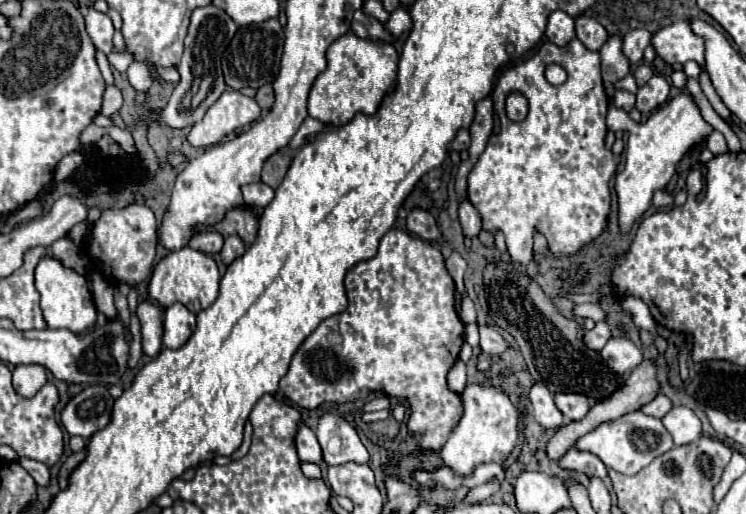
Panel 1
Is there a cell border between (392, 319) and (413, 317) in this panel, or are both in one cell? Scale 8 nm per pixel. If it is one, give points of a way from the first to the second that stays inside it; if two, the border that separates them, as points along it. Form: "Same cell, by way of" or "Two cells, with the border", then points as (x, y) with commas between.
Same cell, by way of (402, 315)

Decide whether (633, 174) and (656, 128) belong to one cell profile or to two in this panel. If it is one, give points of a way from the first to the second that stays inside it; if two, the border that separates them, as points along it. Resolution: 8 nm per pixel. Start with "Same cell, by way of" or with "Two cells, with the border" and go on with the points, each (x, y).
Same cell, by way of (643, 170), (650, 164), (659, 153)

